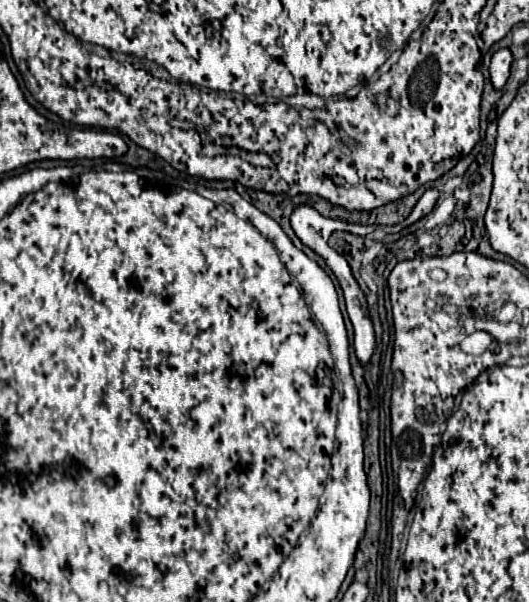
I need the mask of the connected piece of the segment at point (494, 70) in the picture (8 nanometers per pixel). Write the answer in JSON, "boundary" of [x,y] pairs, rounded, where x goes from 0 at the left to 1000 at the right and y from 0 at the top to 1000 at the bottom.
{"boundary":[[[941,83],[934,86],[930,93],[930,103],[926,103],[926,130],[930,130],[930,143],[934,150],[949,150],[957,133],[960,133],[960,123],[964,123],[964,103],[968,103],[968,90],[964,83]]]}

